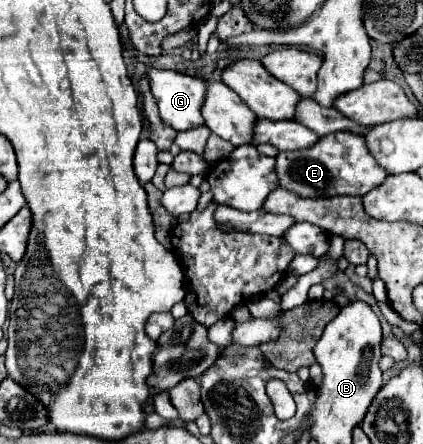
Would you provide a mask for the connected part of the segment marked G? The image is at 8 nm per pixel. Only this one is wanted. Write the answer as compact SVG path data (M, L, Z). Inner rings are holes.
M149 68L147 78L151 84L151 94L155 96L155 102L159 106L159 116L167 126L175 128L177 132L183 132L203 124L201 104L205 98L205 84L201 78L193 78L175 70L157 70L157 68Z

